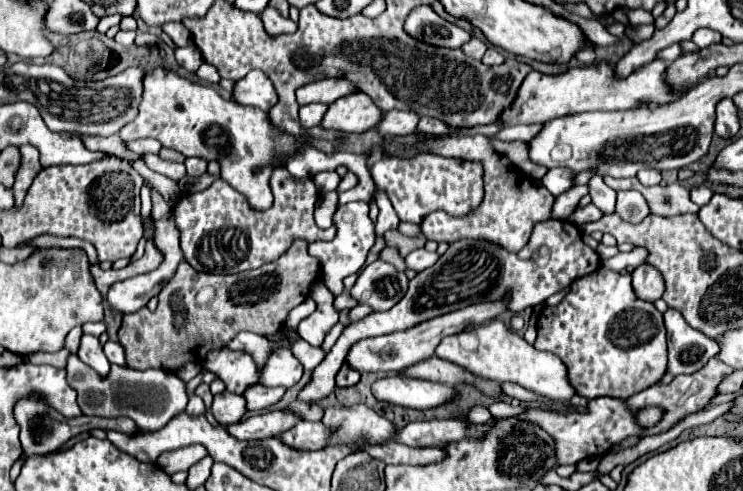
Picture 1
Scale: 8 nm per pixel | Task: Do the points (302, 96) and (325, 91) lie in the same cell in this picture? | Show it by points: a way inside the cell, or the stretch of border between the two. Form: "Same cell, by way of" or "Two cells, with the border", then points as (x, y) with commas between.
Same cell, by way of (314, 91)

